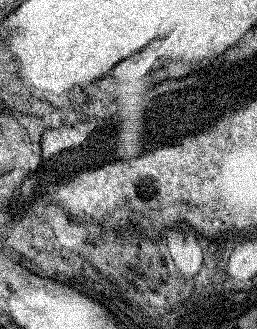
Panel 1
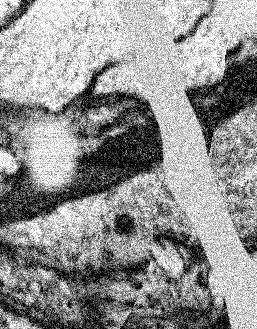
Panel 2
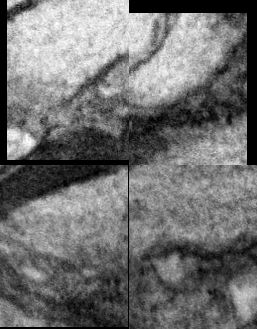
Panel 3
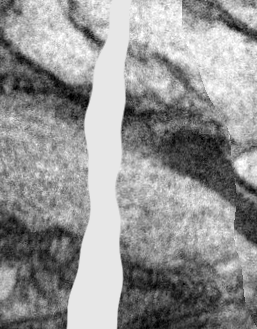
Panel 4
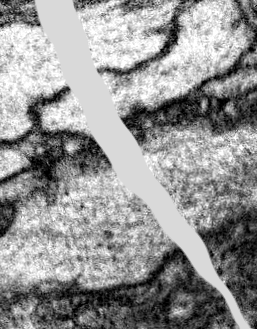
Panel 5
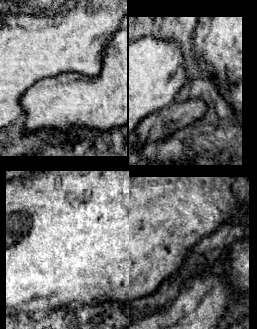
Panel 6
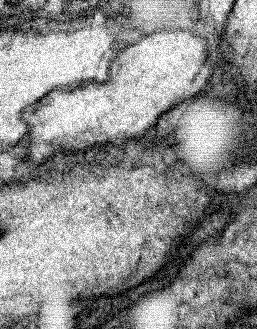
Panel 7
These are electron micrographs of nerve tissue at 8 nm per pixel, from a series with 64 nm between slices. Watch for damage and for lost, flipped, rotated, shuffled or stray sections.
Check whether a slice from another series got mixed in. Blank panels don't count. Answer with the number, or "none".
none

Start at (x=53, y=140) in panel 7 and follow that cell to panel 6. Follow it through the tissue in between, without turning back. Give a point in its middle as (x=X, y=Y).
(x=145, y=77)

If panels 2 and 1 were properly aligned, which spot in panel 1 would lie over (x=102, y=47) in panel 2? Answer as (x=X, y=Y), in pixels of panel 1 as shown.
(x=112, y=44)

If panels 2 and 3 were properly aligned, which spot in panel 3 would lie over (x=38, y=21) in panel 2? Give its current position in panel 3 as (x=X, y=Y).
(x=57, y=3)

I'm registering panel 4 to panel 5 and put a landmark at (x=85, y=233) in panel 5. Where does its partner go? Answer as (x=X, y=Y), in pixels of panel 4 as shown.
(x=172, y=213)

